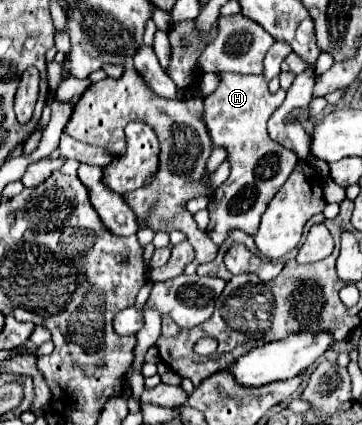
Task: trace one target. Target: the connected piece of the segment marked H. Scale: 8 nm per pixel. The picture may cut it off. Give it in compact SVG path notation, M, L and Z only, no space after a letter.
M221 72L217 76L217 90L203 100L201 122L209 128L213 146L223 146L227 150L227 162L231 166L229 178L211 198L211 204L217 206L209 206L211 222L207 234L217 246L221 246L231 230L243 230L247 234L257 232L267 204L285 184L297 164L297 156L273 142L267 134L267 120L285 100L285 92L277 90L271 94L263 76L243 76L231 72Z

